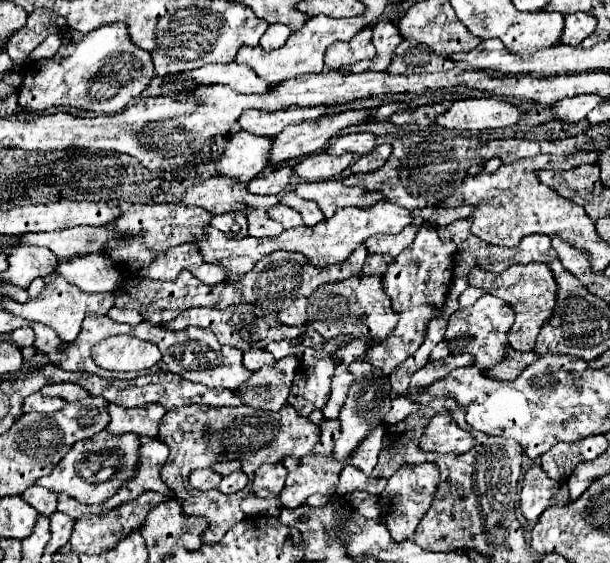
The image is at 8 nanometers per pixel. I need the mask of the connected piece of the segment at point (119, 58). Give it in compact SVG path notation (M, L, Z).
M105 24L89 34L81 34L75 30L65 32L61 48L57 54L49 60L37 60L27 68L27 76L19 88L19 106L25 112L43 112L51 106L73 106L79 110L89 110L95 114L117 114L129 106L133 98L137 98L151 82L155 76L153 70L153 60L151 54L131 46L131 40L127 36L127 26L125 24Z

